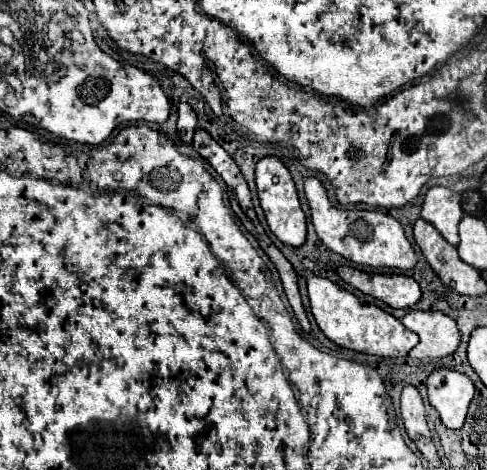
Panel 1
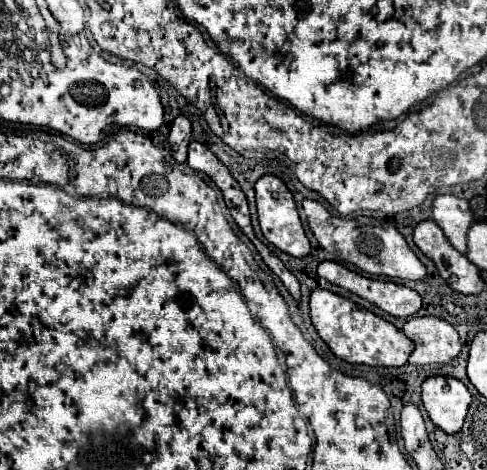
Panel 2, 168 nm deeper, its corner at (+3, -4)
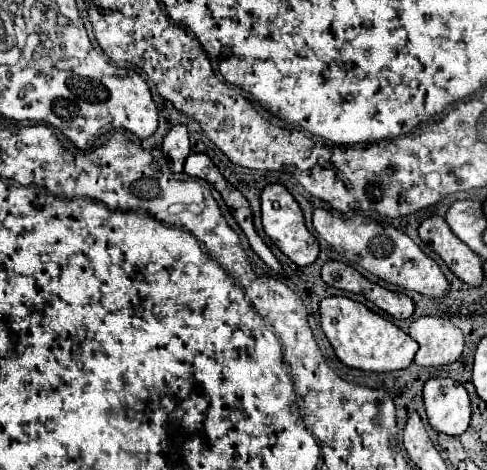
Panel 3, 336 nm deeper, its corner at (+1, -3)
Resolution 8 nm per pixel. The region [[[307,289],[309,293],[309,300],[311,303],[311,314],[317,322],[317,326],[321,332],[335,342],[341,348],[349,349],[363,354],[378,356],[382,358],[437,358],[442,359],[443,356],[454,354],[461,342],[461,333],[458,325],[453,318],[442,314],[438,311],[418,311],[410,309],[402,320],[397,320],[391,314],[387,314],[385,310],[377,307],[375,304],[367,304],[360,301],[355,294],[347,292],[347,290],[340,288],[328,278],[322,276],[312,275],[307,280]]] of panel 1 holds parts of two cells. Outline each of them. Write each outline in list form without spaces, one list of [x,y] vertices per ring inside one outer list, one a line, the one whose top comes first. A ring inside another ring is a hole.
[[[312,275],[307,280],[311,314],[321,332],[341,348],[382,358],[401,358],[419,343],[415,332],[375,304],[360,301],[355,294],[340,288],[328,278]]]
[[[410,309],[400,322],[419,337],[419,343],[409,352],[411,358],[442,359],[454,354],[461,342],[455,320],[438,311]]]

